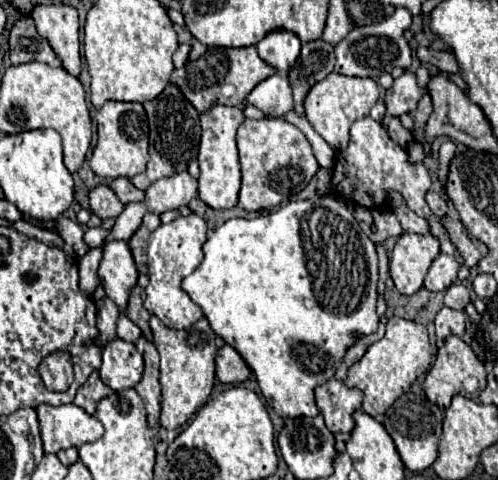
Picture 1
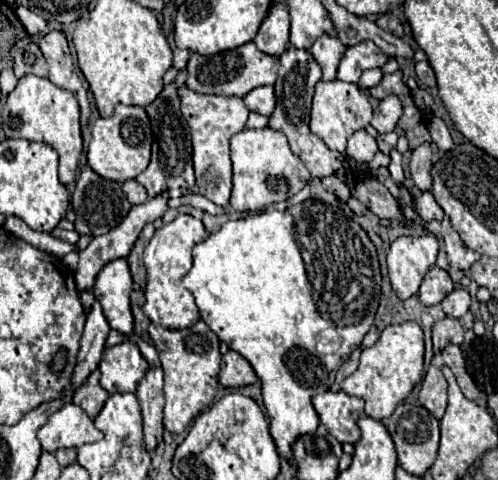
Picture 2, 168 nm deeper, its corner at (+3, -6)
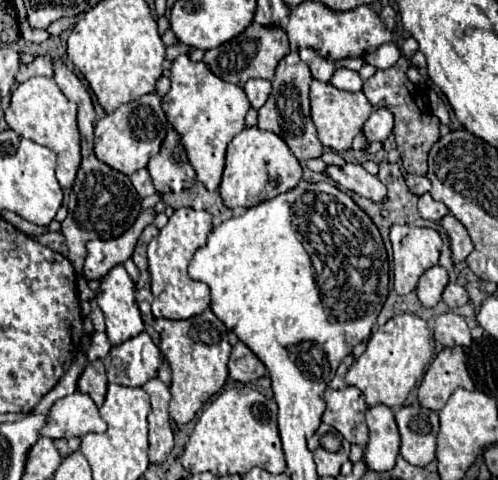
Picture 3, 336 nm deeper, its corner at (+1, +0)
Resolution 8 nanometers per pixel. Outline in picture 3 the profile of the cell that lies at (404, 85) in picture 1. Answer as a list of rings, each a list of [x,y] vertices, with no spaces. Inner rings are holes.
[[[378,108],[364,124],[364,134],[370,142],[384,142],[392,134],[394,116],[388,108]]]

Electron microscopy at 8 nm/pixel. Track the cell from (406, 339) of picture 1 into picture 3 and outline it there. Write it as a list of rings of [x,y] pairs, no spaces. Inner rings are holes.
[[[400,314],[390,318],[384,326],[378,326],[368,340],[368,348],[362,356],[354,360],[346,374],[346,384],[362,390],[366,404],[384,404],[388,408],[402,406],[408,392],[416,386],[424,368],[435,356],[431,342],[433,336],[428,330],[428,322],[416,314]]]

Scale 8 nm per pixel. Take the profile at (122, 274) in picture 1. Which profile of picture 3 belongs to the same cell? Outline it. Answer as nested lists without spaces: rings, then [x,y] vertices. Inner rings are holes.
[[[122,264],[114,266],[100,280],[96,302],[104,312],[106,334],[114,346],[144,330],[144,322],[134,300],[134,290],[134,282]]]

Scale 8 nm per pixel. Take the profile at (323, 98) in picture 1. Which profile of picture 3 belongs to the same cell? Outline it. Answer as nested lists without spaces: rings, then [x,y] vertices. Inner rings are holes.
[[[312,80],[310,84],[310,104],[312,104],[312,120],[316,124],[318,136],[328,150],[348,150],[352,148],[354,136],[362,130],[364,122],[372,114],[372,104],[364,96],[364,92],[342,92],[334,88],[330,82]]]

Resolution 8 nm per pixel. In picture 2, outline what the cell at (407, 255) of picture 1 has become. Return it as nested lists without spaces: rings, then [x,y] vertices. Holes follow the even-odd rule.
[[[434,234],[400,236],[388,248],[388,274],[400,300],[414,296],[424,274],[436,262],[438,240]]]

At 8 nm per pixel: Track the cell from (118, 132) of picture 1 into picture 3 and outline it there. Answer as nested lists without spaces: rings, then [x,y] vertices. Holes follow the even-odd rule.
[[[146,94],[138,100],[122,104],[116,112],[106,114],[104,118],[100,118],[96,122],[94,152],[96,152],[98,160],[102,160],[110,168],[130,176],[136,170],[146,168],[148,160],[158,154],[160,144],[166,136],[166,126],[168,126],[168,120],[166,120],[166,114],[162,110],[160,96],[158,94]]]

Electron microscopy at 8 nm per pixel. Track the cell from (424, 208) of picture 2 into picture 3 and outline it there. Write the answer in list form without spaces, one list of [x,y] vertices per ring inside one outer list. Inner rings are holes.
[[[428,192],[420,196],[420,202],[418,202],[418,212],[422,218],[426,220],[442,220],[446,214],[448,214],[448,208],[442,204],[442,202],[436,202]]]

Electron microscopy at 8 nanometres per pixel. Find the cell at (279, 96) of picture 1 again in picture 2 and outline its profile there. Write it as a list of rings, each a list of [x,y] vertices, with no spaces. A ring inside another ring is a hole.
[[[260,86],[254,88],[252,92],[248,92],[244,96],[244,102],[248,106],[250,112],[258,112],[264,116],[270,116],[274,106],[276,106],[276,98],[274,98],[274,88],[272,86]]]

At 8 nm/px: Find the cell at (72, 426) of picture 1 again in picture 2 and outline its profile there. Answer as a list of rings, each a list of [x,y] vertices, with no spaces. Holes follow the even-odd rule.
[[[68,404],[62,410],[54,412],[48,422],[38,430],[42,450],[48,452],[56,452],[58,448],[80,448],[82,444],[96,442],[100,438],[102,432],[76,404]]]

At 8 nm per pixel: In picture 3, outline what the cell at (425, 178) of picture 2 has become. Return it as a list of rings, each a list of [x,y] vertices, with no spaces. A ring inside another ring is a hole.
[[[408,174],[408,176],[406,176],[406,184],[408,184],[408,186],[410,186],[410,190],[412,190],[414,194],[418,194],[418,196],[430,190],[430,180],[428,180],[426,176]]]

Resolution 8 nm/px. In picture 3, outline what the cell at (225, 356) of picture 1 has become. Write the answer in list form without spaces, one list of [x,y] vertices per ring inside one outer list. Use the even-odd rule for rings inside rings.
[[[242,342],[232,348],[228,362],[230,378],[236,382],[254,382],[266,374],[266,366],[258,360],[258,356]]]

